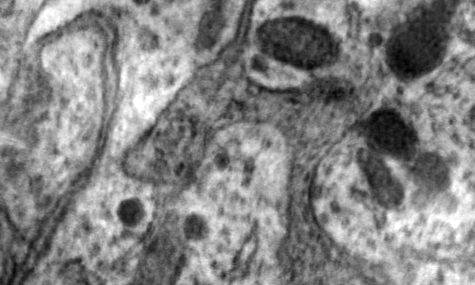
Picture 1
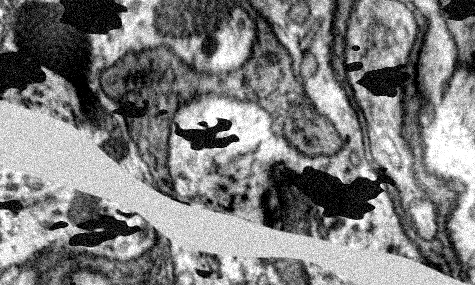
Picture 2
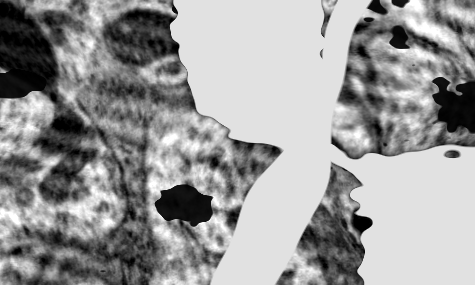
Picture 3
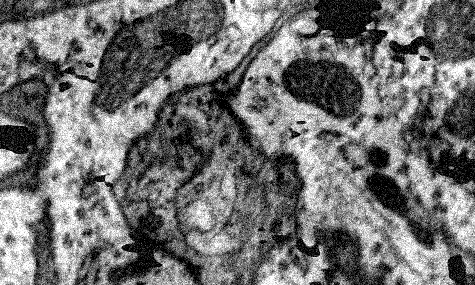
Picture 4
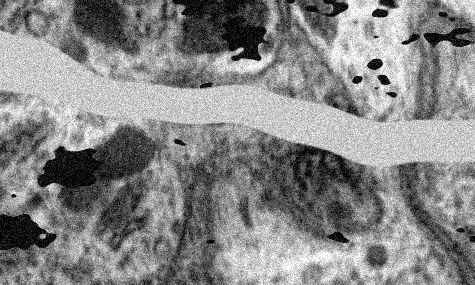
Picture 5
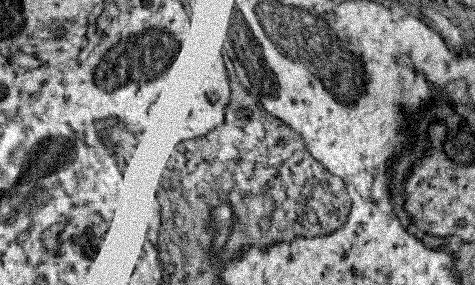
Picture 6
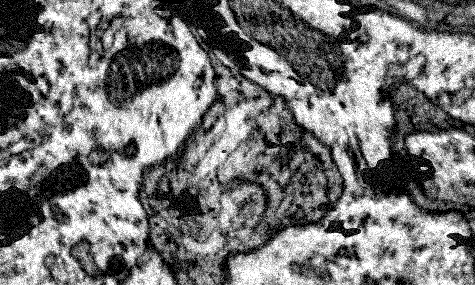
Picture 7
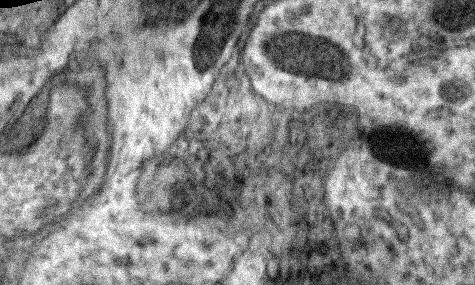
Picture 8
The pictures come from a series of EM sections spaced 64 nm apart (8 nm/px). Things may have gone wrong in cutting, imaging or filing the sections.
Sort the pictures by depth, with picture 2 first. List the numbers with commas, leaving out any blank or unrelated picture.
2, 3, 1, 5, 8, 6, 7, 4

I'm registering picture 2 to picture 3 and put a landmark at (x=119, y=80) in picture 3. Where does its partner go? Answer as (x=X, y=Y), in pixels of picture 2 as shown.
(x=151, y=65)

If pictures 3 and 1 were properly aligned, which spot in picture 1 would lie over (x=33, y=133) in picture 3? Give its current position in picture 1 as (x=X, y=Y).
(x=419, y=127)

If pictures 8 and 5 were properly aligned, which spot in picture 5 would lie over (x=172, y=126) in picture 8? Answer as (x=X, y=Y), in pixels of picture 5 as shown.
(x=365, y=102)

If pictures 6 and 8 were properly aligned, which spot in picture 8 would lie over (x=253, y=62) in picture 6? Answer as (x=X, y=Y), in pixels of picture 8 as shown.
(x=213, y=35)

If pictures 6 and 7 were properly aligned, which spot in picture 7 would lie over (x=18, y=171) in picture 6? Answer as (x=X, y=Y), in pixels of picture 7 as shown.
(x=35, y=189)

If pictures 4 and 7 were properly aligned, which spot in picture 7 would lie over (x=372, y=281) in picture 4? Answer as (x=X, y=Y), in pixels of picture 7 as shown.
(x=76, y=263)

